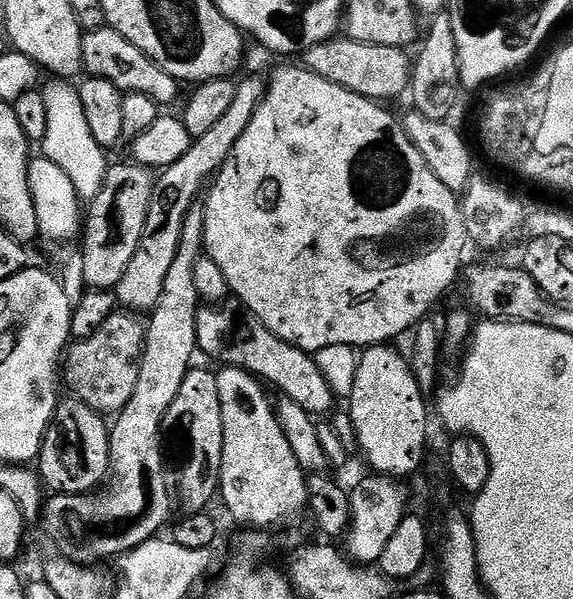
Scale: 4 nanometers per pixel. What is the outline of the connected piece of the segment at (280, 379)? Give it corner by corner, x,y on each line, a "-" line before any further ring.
207,304
196,313
198,349
202,353
204,350
213,361
220,361
223,366
247,370
268,387
276,386
282,397
293,400
293,404
301,404
301,408
305,408
312,416
330,415
333,395
314,357
308,351
278,338
266,324
250,313
242,309
234,310
227,305

